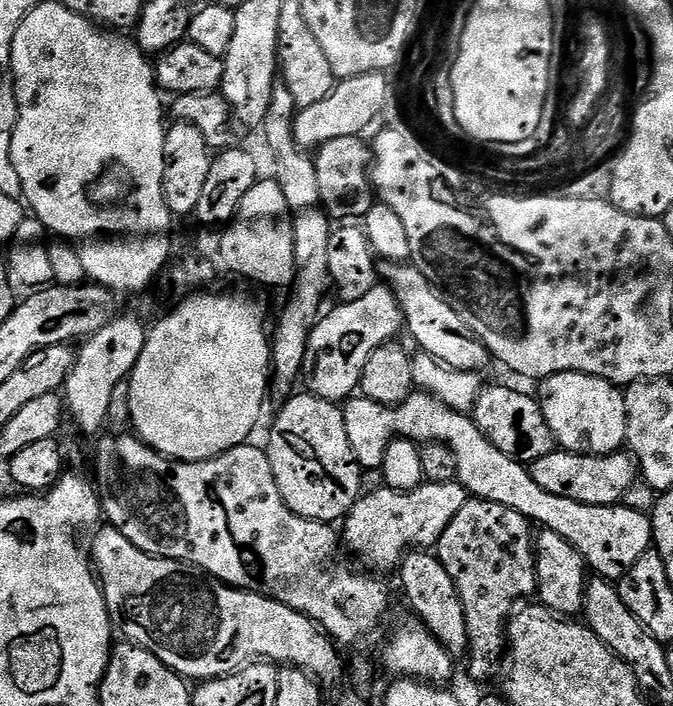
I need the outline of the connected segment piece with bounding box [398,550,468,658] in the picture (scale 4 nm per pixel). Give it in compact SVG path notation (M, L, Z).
M413 550L400 561L400 584L404 587L404 596L412 603L415 619L421 620L442 642L442 646L454 658L460 658L468 651L468 639L466 638L466 618L462 610L462 602L458 598L458 590L446 574L446 566L428 550Z

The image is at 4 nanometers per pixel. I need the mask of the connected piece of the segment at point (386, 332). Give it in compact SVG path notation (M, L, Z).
M377 282L370 294L358 302L340 302L333 312L325 311L310 334L304 359L303 379L313 396L333 402L344 402L359 389L362 366L378 346L395 341L405 327L398 298L383 282Z

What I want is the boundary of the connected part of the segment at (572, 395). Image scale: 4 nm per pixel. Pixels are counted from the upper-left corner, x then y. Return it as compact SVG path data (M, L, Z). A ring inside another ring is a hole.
M563 372L547 376L539 385L538 399L542 414L554 434L557 445L566 452L582 452L586 456L605 456L625 447L626 402L617 385L590 374Z

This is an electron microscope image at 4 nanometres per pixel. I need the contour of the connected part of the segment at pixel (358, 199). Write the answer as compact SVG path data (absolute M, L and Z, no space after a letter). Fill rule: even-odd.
M360 136L334 138L334 142L326 142L321 148L315 149L320 204L333 221L344 222L349 218L356 218L352 216L364 218L373 206L372 150L362 141Z

